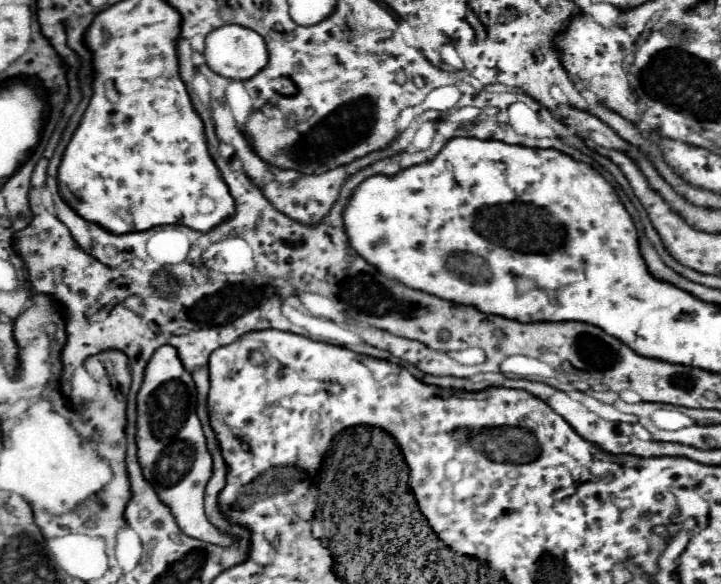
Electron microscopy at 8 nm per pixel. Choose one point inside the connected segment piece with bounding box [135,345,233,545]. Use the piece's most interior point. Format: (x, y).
(171, 450)

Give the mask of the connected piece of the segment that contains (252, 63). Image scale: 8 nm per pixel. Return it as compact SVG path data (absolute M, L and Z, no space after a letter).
M225 25L215 29L213 33L207 35L205 39L205 63L219 75L227 77L227 79L249 79L253 77L257 71L261 71L267 63L267 47L265 41L259 33L245 29L241 25Z

